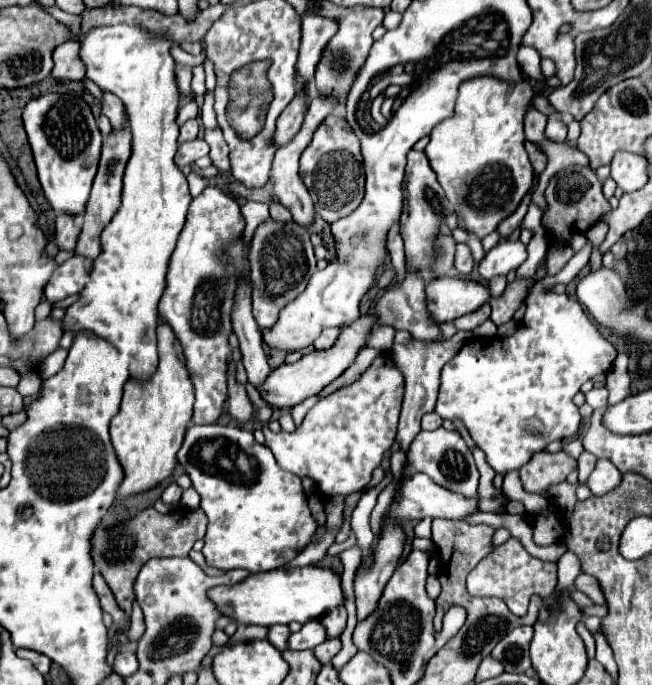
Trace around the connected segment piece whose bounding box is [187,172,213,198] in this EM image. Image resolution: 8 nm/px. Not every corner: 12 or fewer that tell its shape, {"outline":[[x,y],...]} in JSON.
{"outline":[[195,172],[187,176],[193,198],[213,182],[211,178],[199,178]]}

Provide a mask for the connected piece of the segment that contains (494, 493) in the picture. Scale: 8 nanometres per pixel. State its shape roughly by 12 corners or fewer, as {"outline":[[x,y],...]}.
{"outline":[[475,448],[475,464],[481,474],[481,512],[499,512],[503,494],[493,486],[495,470],[485,454]]}

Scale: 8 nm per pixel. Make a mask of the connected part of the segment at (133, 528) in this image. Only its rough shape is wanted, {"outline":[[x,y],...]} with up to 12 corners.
{"outline":[[147,508],[111,530],[91,554],[119,608],[147,560],[187,556],[205,536],[203,510]]}

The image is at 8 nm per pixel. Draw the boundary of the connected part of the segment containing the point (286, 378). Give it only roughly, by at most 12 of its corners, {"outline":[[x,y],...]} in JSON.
{"outline":[[375,314],[345,326],[327,350],[281,364],[261,386],[293,408],[341,376],[365,346]]}

